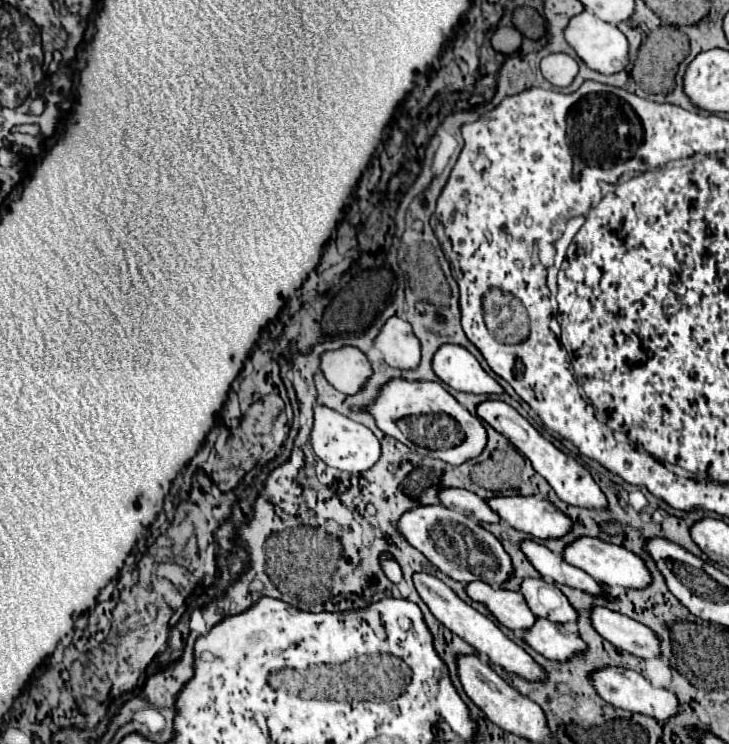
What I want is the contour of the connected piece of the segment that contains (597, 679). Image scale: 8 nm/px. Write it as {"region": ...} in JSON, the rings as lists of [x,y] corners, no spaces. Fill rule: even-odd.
{"region":[[[608,665],[608,669],[594,669],[588,677],[590,677],[596,693],[614,707],[636,711],[642,715],[650,715],[660,721],[664,721],[676,713],[678,701],[676,701],[674,693],[668,689],[662,689],[662,687],[654,687],[648,679],[644,679],[640,673],[636,673],[632,669],[616,669],[616,667]]]}

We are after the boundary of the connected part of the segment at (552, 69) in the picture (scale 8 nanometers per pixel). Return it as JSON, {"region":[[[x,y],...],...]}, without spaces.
{"region":[[[550,53],[540,63],[542,75],[556,87],[568,87],[578,73],[578,63],[566,53]]]}

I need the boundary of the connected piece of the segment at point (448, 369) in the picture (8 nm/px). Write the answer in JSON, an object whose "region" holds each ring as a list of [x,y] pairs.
{"region":[[[440,345],[432,359],[432,371],[440,381],[456,391],[502,393],[502,387],[478,363],[478,359],[460,345]]]}

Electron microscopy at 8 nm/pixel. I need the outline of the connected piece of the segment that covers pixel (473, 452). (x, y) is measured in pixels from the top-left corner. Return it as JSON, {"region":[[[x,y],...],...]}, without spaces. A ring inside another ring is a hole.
{"region":[[[392,377],[380,389],[376,399],[364,407],[376,421],[376,427],[398,439],[420,455],[460,465],[476,457],[486,445],[486,431],[476,415],[470,415],[440,383],[408,381]],[[406,419],[406,423],[398,423]]]}

